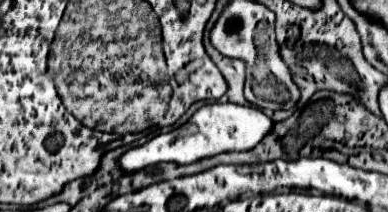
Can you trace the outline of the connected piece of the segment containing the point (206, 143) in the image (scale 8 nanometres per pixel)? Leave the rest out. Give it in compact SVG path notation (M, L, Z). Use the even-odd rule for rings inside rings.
M209 103L209 105L203 105L199 111L195 111L195 115L179 129L169 131L165 135L157 135L143 147L127 151L119 159L119 165L125 171L139 171L139 169L153 167L159 163L189 165L199 159L213 157L213 155L219 155L225 151L249 151L249 149L257 147L257 143L261 143L261 139L265 139L265 135L271 133L273 125L275 123L261 109L243 107L243 105L235 105L235 103Z

